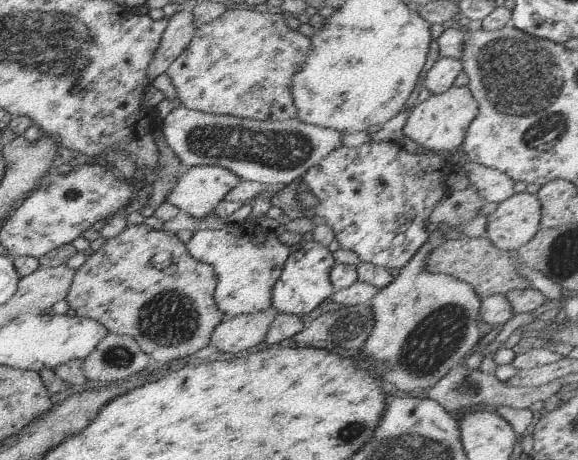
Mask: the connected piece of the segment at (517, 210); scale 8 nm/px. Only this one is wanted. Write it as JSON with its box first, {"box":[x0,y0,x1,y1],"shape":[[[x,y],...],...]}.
{"box":[487,191,541,250],"shape":[[[527,191],[514,193],[513,196],[499,202],[497,209],[488,216],[487,238],[501,250],[516,250],[527,244],[541,228],[541,204],[536,194]]]}

